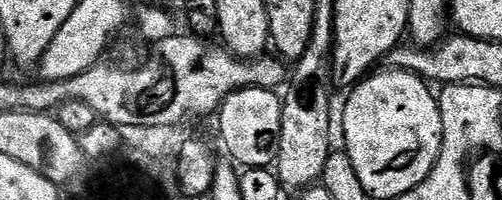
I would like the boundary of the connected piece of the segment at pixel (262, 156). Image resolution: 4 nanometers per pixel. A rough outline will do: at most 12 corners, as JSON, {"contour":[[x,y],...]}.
{"contour":[[247,87],[218,112],[227,158],[271,168],[282,129],[276,91]]}

